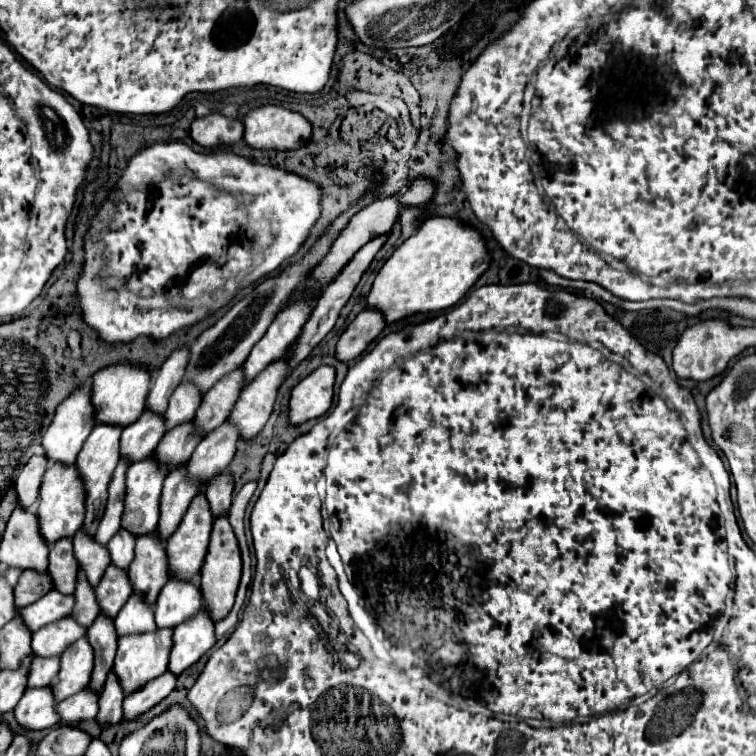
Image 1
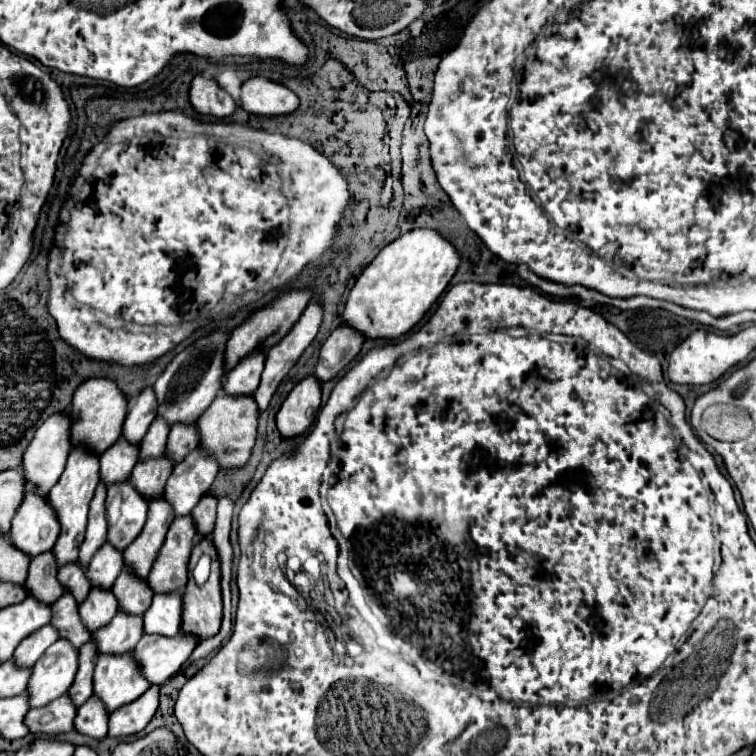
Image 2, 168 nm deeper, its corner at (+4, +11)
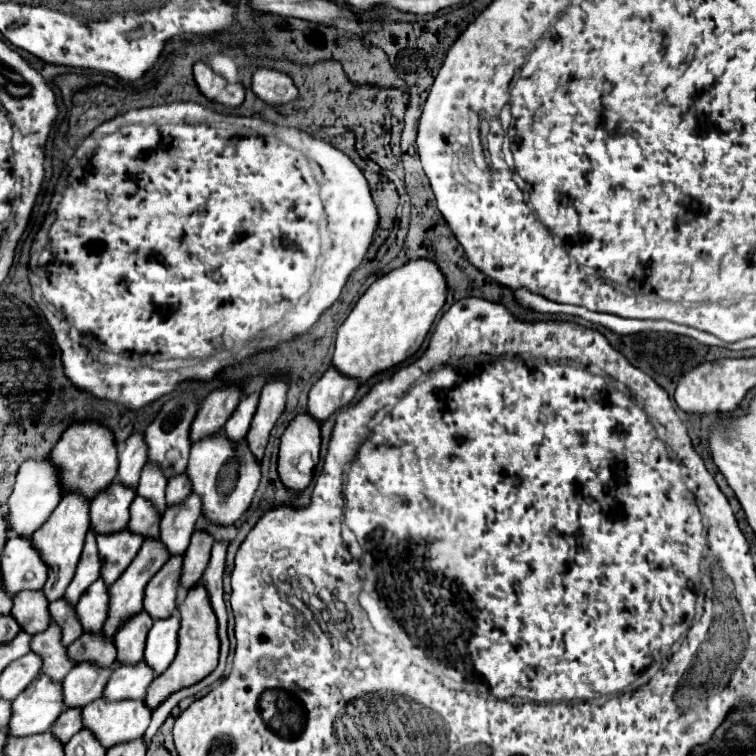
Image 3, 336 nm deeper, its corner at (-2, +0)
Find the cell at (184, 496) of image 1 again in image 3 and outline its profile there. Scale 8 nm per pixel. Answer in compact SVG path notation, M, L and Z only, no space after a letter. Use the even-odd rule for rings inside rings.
M148 536L148 540L144 540L138 556L132 560L132 564L124 570L124 574L110 586L110 616L102 628L102 632L106 634L106 638L112 640L114 632L120 628L120 624L142 610L142 600L144 600L144 588L148 584L148 580L152 580L152 576L166 564L166 560L170 558L168 554L168 548L164 546L164 542L160 538L152 538Z

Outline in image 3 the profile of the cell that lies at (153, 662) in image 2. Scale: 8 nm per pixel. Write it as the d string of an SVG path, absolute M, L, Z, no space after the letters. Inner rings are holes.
M140 660L136 664L124 664L108 680L104 696L110 700L124 700L124 698L144 700L148 686L154 678L156 672L146 664L146 660Z

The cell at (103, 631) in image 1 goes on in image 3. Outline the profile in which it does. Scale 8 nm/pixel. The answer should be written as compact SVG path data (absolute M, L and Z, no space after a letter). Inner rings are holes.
M68 708L60 714L60 718L52 726L52 734L64 744L82 730L82 708Z

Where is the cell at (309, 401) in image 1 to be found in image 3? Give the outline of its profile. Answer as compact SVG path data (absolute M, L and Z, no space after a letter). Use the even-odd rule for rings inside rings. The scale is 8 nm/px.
M308 412L298 414L280 438L278 472L284 486L302 490L312 480L312 468L320 454L320 422Z

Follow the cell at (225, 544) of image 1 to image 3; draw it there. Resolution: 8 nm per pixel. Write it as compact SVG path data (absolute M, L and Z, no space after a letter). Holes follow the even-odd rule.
M200 582L196 584L186 598L182 600L182 604L178 606L180 616L182 616L182 626L178 632L178 654L174 658L174 662L170 664L170 668L166 668L164 674L160 674L148 688L148 696L146 702L150 704L150 708L156 708L156 704L160 704L160 700L164 700L164 696L170 696L172 692L192 686L198 680L202 680L204 676L208 676L208 672L212 672L212 668L216 668L218 664L218 656L220 656L220 640L218 640L218 618L214 614L214 608L210 604L210 596L206 586Z

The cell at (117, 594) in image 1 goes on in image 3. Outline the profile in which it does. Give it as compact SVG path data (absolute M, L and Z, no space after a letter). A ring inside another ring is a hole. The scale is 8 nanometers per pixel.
M84 632L68 646L68 656L76 662L92 660L96 664L108 666L116 660L116 646L102 632Z

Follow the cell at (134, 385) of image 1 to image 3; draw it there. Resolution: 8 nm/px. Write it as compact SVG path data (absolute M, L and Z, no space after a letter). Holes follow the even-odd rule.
M78 420L74 422L60 438L60 442L50 452L50 460L62 468L60 480L64 494L70 490L78 490L88 498L94 498L100 490L104 490L116 478L118 468L118 448L114 442L112 430L96 420Z

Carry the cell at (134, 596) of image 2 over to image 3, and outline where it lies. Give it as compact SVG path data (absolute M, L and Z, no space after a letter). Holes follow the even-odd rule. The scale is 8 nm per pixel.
M138 612L130 616L116 632L114 644L118 648L118 660L122 664L134 664L142 660L144 656L144 642L148 636L148 630L152 628L152 618L148 612Z

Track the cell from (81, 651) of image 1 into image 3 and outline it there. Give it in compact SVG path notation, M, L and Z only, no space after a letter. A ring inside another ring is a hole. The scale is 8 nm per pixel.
M40 674L32 684L14 700L14 714L6 726L10 736L42 734L52 728L56 716L64 710L62 682Z

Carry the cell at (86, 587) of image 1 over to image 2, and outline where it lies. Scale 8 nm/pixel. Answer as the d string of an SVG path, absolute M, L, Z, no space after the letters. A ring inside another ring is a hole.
M64 593L52 605L52 621L50 623L54 627L58 627L58 635L66 641L72 641L72 645L76 649L80 649L80 645L90 639L90 633L88 633L88 629L84 629L80 615L78 615L76 601L70 593Z

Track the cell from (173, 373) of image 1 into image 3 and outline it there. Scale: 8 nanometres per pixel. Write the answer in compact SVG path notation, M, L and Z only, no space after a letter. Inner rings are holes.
M134 432L124 440L124 444L118 444L118 480L126 486L136 488L138 478L142 472L142 466L148 460L148 446L142 432Z

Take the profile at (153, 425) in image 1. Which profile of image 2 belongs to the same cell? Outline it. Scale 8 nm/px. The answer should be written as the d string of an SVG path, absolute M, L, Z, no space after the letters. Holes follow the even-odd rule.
M118 441L100 455L100 481L104 485L122 483L130 477L130 469L138 461L138 447Z

